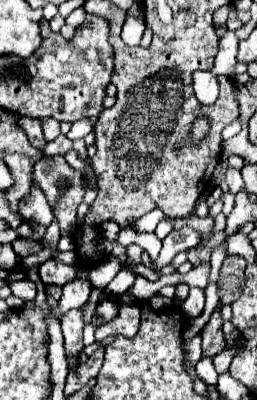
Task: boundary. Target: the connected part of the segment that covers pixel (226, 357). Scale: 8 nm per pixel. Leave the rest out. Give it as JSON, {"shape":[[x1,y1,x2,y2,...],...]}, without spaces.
{"shape":[[232,348,232,350,224,350,222,354,216,354,216,356,212,358,212,364,214,364,214,368,216,368,218,376,220,376,220,374,224,374,224,372,228,372,230,362,232,362,232,358,234,358,234,354,236,354,236,348]]}

